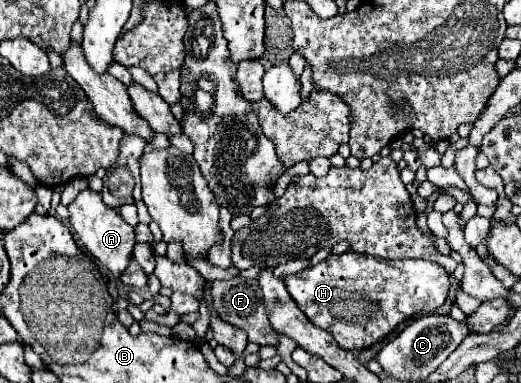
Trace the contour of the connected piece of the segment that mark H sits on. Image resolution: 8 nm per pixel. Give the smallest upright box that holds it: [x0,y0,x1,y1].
[283,250,449,350]

